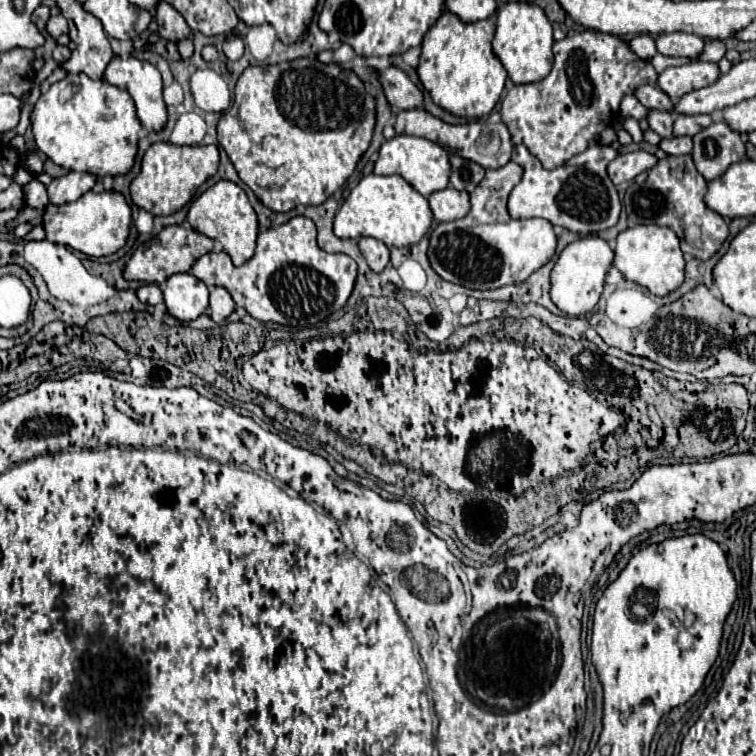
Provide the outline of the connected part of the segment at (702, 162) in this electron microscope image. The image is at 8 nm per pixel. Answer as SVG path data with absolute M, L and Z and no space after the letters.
M714 122L694 136L692 158L698 172L710 182L722 176L730 164L746 158L746 144L726 122Z

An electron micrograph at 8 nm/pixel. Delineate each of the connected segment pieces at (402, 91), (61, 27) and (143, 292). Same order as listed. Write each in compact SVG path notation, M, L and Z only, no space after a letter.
M386 68L380 72L380 82L384 86L384 94L390 102L390 106L398 110L410 110L410 108L422 108L424 96L420 88L400 70L400 68Z
M62 14L50 16L50 20L46 24L46 30L48 30L48 34L52 38L58 38L60 34L68 34L68 22L66 22L66 18Z
M146 284L146 286L138 288L138 298L140 298L140 302L152 304L152 306L164 302L164 300L162 300L162 290L160 290L156 284Z

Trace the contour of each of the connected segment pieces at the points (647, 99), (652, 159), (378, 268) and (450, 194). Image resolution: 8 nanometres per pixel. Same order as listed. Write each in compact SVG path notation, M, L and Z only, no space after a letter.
M642 86L636 90L636 98L648 108L648 110L660 110L660 112L672 112L674 104L658 86Z
M636 150L636 152L628 152L628 154L618 154L608 164L608 174L610 174L614 184L630 182L640 172L646 172L646 170L654 168L656 162L658 162L658 158L654 154L650 154L650 152L644 152L644 150Z
M360 238L358 246L360 246L360 252L366 258L368 266L374 272L382 272L388 266L390 250L388 250L388 246L384 242L380 242L376 238Z
M444 188L444 190L430 194L428 202L438 222L450 222L450 220L464 218L470 210L468 192L458 192L454 188Z

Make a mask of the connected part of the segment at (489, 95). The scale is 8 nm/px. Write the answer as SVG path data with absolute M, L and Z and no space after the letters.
M444 12L436 24L426 32L422 42L422 56L418 64L418 76L422 86L430 92L432 100L456 114L466 118L482 118L492 112L506 82L506 68L492 50L494 20L462 22L456 14Z

